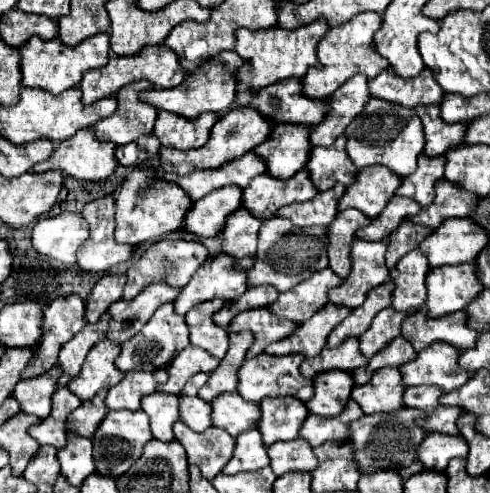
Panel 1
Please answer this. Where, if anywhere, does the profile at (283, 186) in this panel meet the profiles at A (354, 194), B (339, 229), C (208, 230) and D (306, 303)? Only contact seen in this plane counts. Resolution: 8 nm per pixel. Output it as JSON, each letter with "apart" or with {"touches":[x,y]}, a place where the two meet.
{"A":"apart","B":"apart","C":{"touches":[242,197]},"D":"apart"}

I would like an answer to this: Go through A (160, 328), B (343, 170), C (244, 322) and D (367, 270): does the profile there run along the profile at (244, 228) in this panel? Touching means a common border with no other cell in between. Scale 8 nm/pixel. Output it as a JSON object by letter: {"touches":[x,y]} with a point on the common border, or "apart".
{"A":"apart","B":"apart","C":"apart","D":"apart"}

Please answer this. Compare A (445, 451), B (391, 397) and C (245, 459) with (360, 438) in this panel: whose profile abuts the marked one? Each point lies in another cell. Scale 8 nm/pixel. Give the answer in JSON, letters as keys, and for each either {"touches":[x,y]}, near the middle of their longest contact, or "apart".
{"A":{"touches":[419,445]},"B":{"touches":[383,413]},"C":"apart"}

